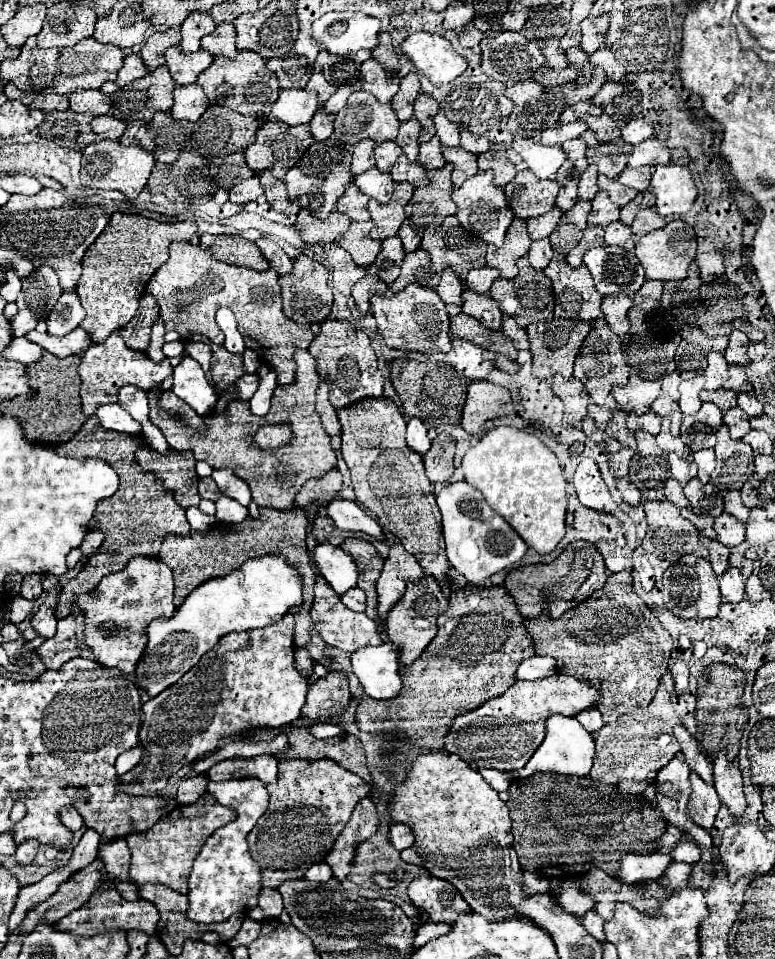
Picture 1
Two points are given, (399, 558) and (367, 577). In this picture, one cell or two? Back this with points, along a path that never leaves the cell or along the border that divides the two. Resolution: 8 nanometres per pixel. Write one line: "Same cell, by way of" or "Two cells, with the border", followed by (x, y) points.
Two cells, with the border (384, 621), (382, 619), (381, 613), (378, 611), (378, 596), (376, 583), (378, 582), (380, 575), (382, 574), (382, 569), (385, 560)

